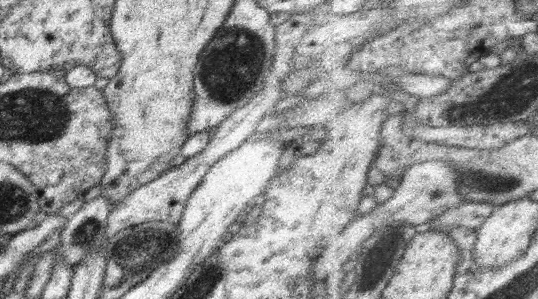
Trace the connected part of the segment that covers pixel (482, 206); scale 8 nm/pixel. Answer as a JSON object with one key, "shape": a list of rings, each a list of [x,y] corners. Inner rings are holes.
{"shape":[[[468,200],[429,223],[434,227],[470,227],[470,229],[479,229],[492,217],[496,208],[493,203],[488,203],[488,201]]]}

